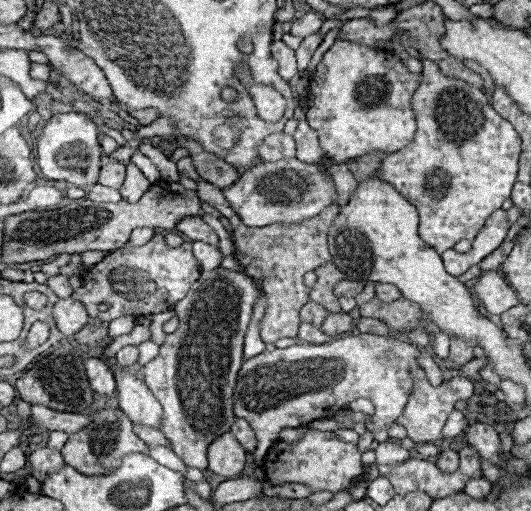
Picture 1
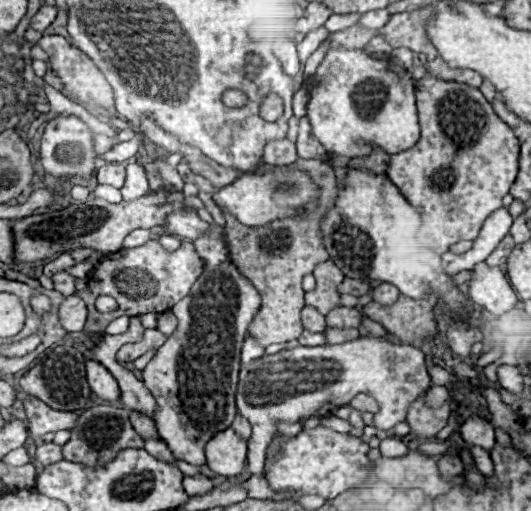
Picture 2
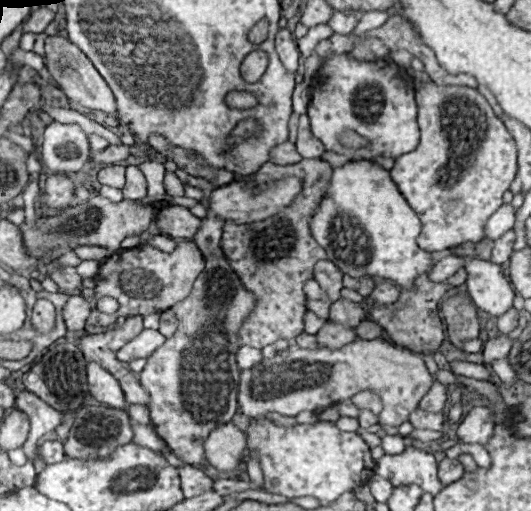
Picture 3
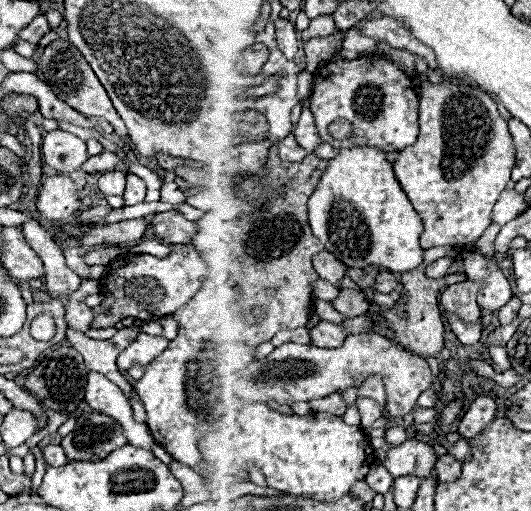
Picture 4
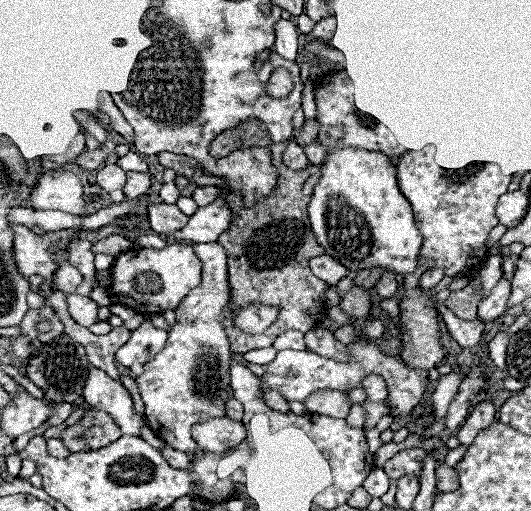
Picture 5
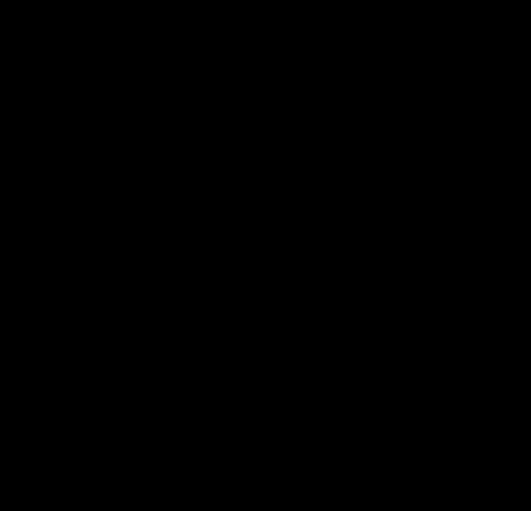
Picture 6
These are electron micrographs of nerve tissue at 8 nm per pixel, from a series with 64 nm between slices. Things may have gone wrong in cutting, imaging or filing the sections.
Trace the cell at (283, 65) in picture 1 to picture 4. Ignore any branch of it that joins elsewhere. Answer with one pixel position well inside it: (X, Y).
(286, 33)

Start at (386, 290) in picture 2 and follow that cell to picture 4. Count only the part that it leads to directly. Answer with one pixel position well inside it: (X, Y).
(386, 283)

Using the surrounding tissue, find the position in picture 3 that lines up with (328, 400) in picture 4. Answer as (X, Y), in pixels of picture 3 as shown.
(328, 406)

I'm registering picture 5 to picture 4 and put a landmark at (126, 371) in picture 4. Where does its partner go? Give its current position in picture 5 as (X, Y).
(126, 365)

